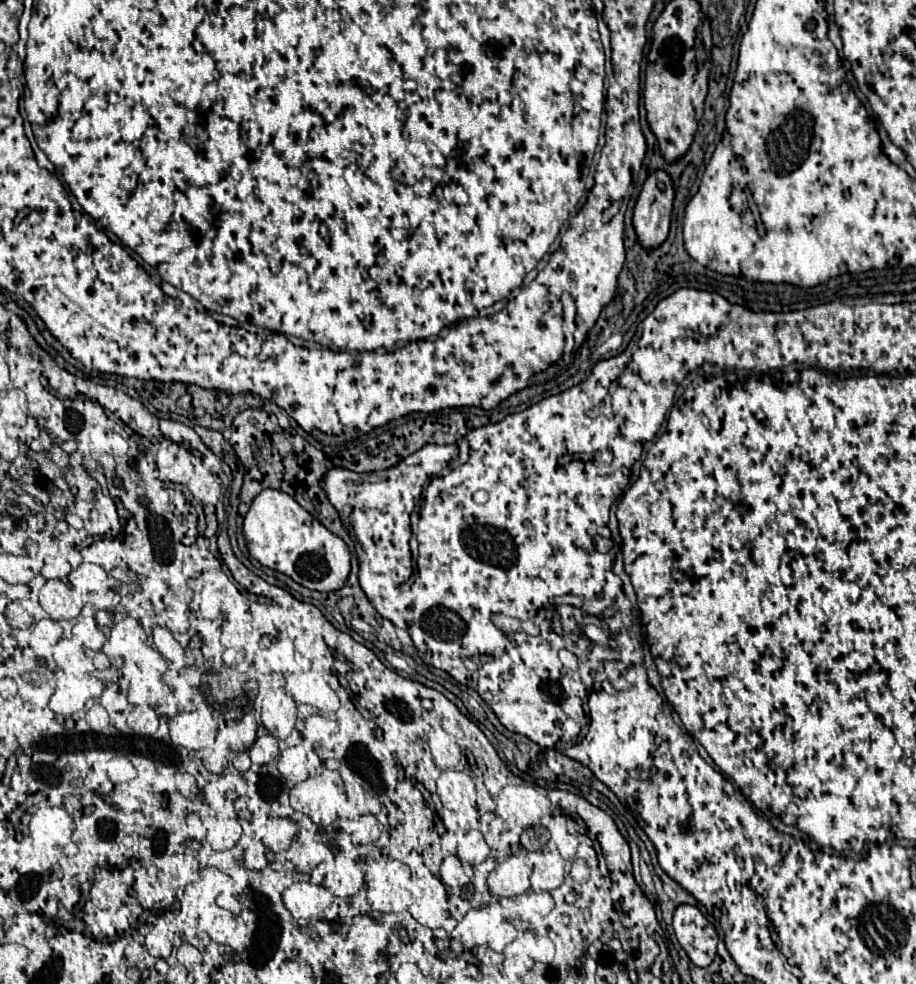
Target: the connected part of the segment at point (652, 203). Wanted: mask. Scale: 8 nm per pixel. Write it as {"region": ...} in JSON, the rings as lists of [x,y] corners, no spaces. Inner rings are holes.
{"region":[[[656,169],[648,175],[634,207],[634,227],[638,241],[646,249],[658,247],[668,237],[674,203],[674,185],[666,171]]]}

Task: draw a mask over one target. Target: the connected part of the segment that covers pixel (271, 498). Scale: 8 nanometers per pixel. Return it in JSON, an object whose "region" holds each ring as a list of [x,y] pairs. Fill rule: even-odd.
{"region":[[[264,489],[250,505],[244,517],[244,537],[248,551],[262,565],[286,573],[296,583],[316,589],[334,591],[344,585],[350,573],[348,545],[314,519],[292,495]]]}

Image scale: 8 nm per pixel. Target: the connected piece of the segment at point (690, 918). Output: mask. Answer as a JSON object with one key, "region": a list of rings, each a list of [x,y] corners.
{"region":[[[678,905],[674,913],[674,933],[690,961],[698,967],[707,967],[717,952],[718,935],[712,923],[698,907]]]}

